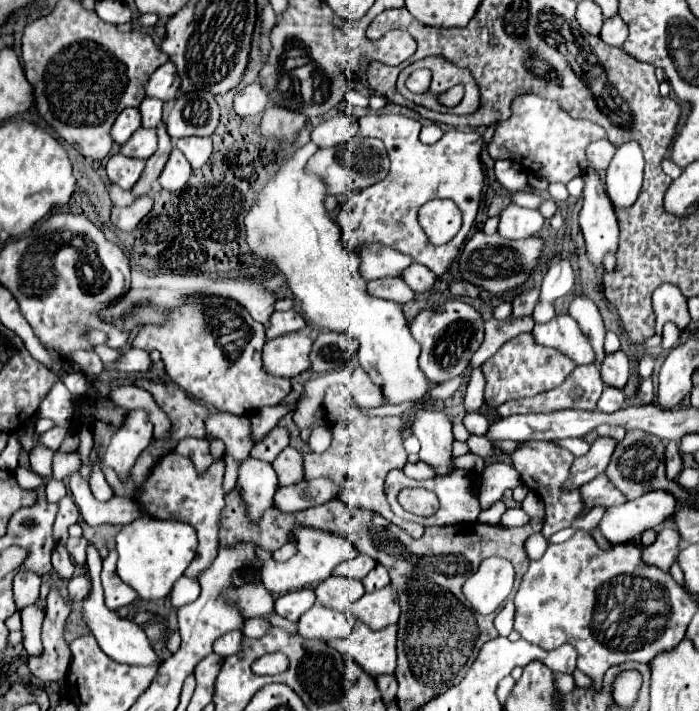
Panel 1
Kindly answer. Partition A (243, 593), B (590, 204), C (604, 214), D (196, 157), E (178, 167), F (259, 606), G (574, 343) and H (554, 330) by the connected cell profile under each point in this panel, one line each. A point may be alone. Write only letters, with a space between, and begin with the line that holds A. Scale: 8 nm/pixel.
A F
B C
D
E
G H

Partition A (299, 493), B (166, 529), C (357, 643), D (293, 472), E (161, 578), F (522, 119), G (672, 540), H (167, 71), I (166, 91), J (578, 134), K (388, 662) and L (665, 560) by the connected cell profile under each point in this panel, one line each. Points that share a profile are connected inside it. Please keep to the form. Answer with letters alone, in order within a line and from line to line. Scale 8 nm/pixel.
A
B E
C K
D
F J
G L
H I

